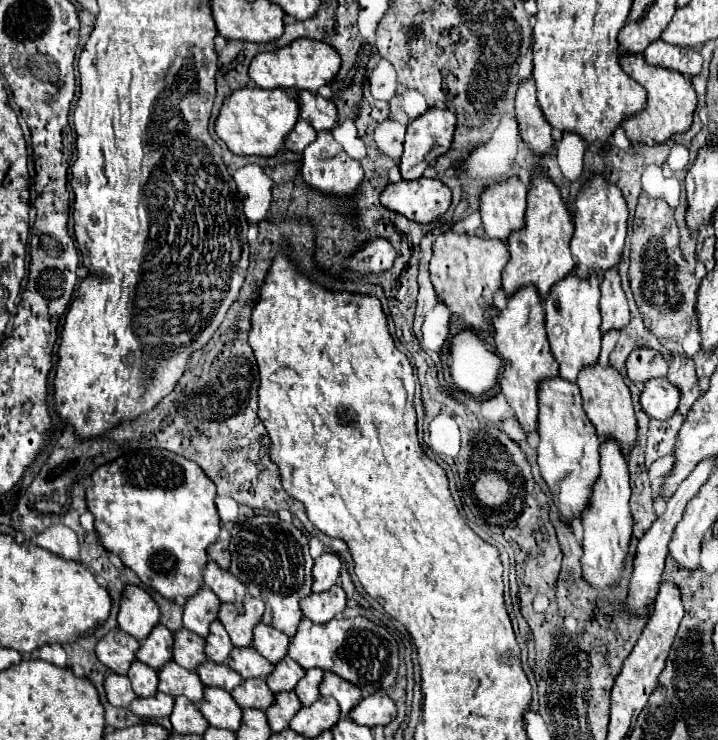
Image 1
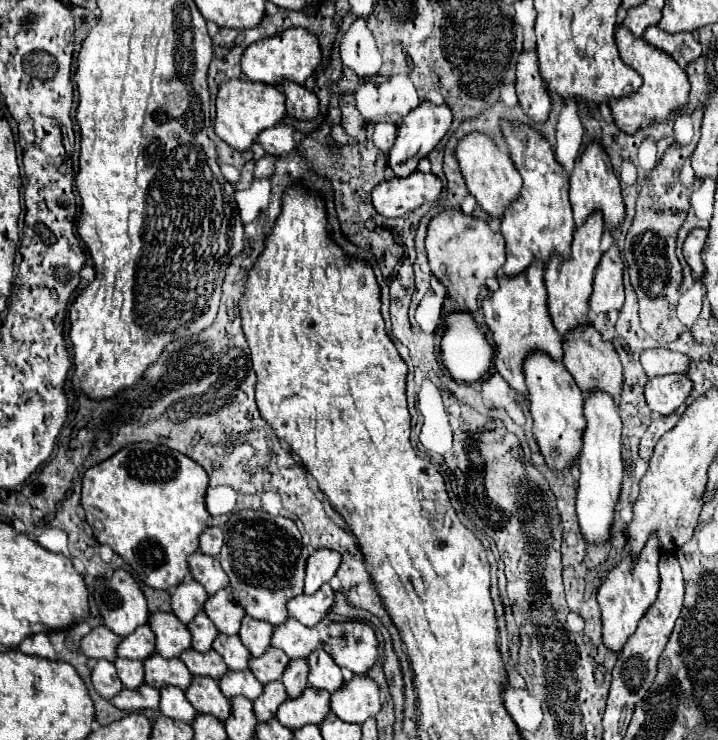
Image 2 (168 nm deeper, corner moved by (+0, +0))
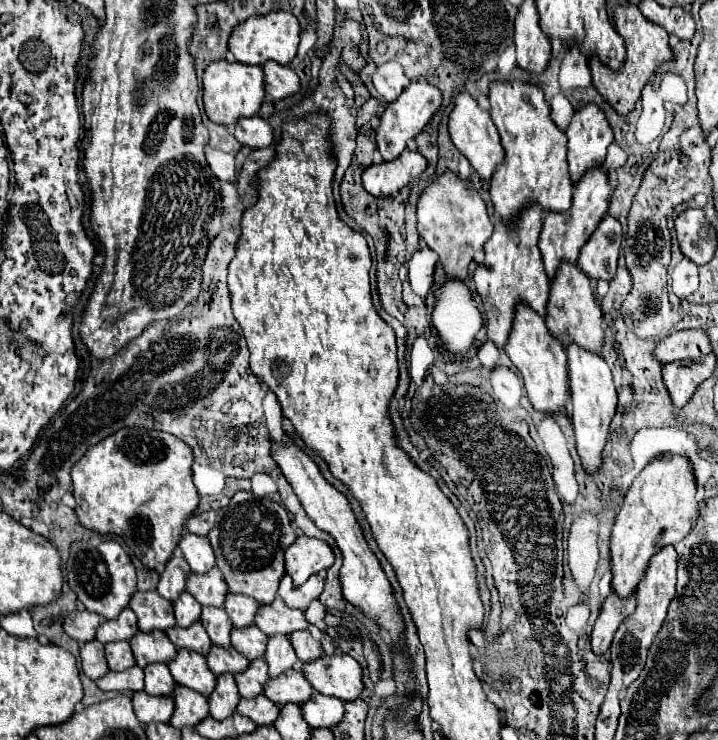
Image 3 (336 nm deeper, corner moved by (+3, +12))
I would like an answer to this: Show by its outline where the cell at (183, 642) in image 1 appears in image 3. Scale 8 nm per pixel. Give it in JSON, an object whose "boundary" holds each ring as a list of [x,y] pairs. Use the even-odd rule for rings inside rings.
{"boundary":[[[135,592],[129,608],[137,612],[141,632],[153,632],[153,630],[165,632],[177,626],[173,616],[173,604],[163,596],[159,596],[157,592]]]}

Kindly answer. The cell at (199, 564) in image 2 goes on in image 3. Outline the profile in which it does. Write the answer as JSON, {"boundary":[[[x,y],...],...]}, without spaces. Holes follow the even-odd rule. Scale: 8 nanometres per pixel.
{"boundary":[[[185,534],[181,538],[179,546],[181,546],[181,552],[193,572],[205,574],[215,566],[215,554],[213,554],[213,548],[211,548],[207,536]]]}

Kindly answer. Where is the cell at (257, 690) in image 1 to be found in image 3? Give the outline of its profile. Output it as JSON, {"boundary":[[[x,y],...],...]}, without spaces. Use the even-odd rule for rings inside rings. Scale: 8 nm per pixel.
{"boundary":[[[213,646],[207,656],[207,664],[215,676],[221,676],[221,672],[229,672],[229,674],[243,672],[249,666],[249,660],[241,656],[235,648]]]}

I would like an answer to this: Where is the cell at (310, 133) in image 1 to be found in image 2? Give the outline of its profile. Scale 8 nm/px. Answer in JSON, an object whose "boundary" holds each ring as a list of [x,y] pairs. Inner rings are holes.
{"boundary":[[[278,124],[278,126],[272,126],[264,132],[260,132],[256,136],[256,144],[264,148],[266,154],[272,154],[272,156],[280,156],[284,152],[292,152],[298,144],[294,142],[292,138],[294,134],[294,128],[292,126],[286,126],[286,124]]]}

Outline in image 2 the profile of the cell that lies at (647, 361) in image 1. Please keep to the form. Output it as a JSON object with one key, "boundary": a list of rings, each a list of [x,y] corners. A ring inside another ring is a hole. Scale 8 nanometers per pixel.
{"boundary":[[[664,348],[644,350],[640,362],[648,378],[664,376],[664,374],[686,374],[690,366],[690,358],[686,354],[664,350]]]}

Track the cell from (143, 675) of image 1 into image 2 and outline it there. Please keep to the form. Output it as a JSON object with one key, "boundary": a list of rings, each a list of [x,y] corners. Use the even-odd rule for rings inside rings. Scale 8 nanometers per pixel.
{"boundary":[[[116,658],[114,666],[118,670],[118,678],[126,688],[140,688],[140,684],[144,684],[144,668],[140,660]]]}

